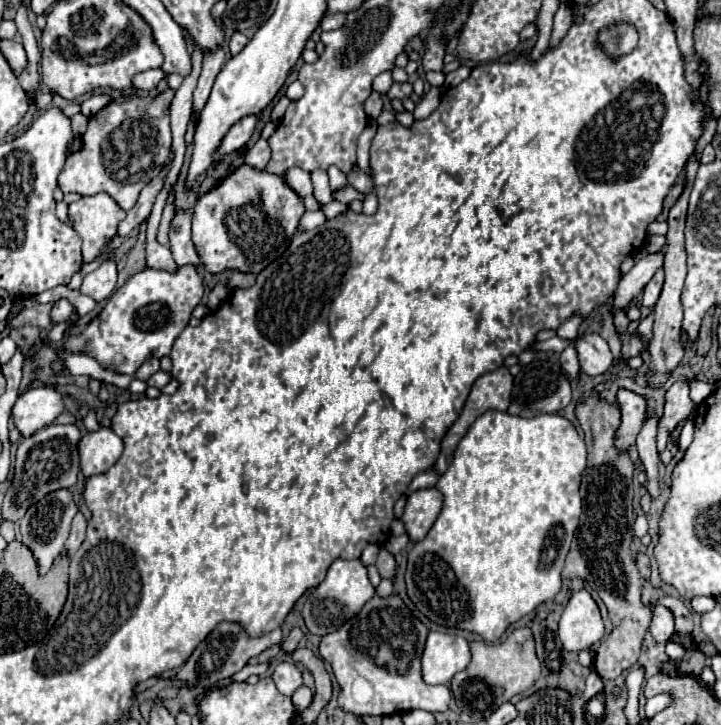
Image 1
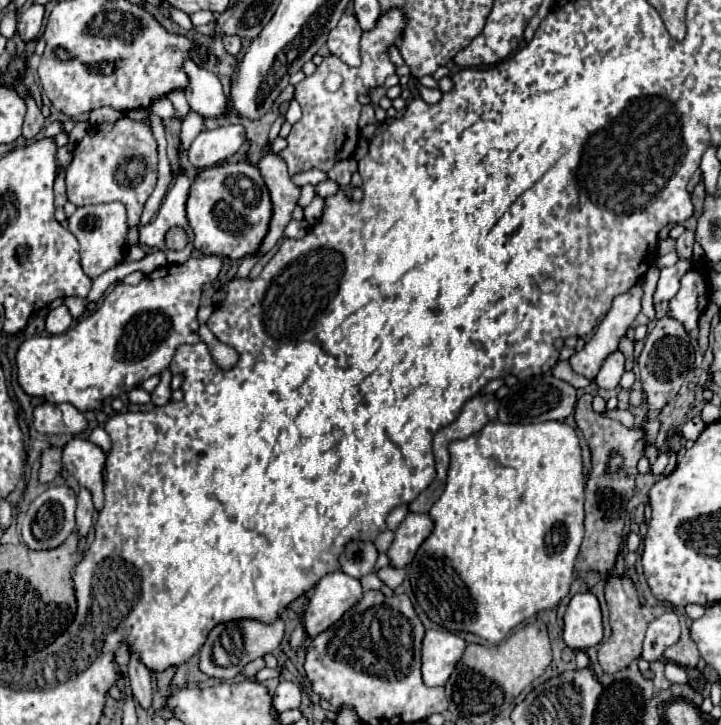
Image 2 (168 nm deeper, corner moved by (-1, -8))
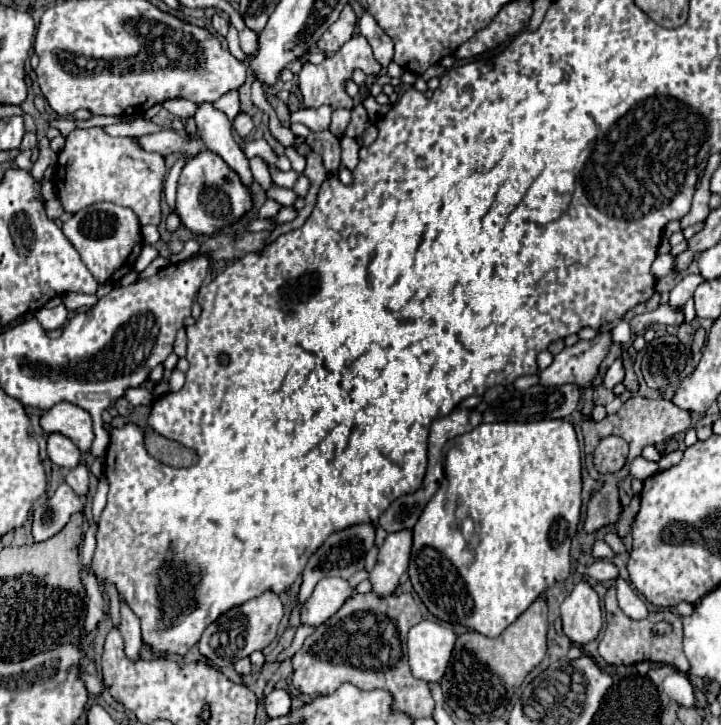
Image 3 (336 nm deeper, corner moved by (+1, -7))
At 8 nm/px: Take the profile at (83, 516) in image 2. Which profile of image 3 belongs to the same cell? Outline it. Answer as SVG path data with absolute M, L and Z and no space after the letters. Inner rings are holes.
M80 462L76 468L68 472L66 484L72 486L78 494L88 494L88 468L84 462Z

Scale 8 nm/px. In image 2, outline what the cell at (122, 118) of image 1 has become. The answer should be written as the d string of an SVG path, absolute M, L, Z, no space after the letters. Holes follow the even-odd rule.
M124 117L116 123L100 123L88 129L86 137L76 145L74 159L66 171L66 193L68 201L76 207L94 205L94 203L108 203L108 201L120 201L128 211L128 225L138 225L140 215L144 209L144 203L148 201L150 193L156 187L156 139L152 135L152 129L144 121L134 121L130 117Z

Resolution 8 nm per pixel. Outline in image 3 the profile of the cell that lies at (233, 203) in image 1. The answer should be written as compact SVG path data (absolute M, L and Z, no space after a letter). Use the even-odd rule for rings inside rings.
M202 150L196 156L188 158L178 178L176 198L176 212L188 230L192 230L194 234L212 236L214 232L220 232L224 224L236 222L250 208L252 208L250 190L240 182L238 174L232 168L228 168L228 164L218 154Z

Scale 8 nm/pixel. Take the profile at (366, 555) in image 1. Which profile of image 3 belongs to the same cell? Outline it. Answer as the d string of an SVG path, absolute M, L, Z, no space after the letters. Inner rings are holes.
M366 522L366 524L354 524L350 528L344 528L344 530L338 530L334 534L330 534L326 538L326 542L310 556L304 572L302 572L302 588L300 588L300 604L304 604L314 586L326 578L326 576L340 576L340 578L350 578L354 572L362 570L364 568L364 558L366 558L366 552L374 546L374 524Z

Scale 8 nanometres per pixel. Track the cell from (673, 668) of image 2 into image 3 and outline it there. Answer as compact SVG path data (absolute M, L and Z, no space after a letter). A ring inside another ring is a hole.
M674 672L664 680L664 692L682 708L692 708L694 706L694 694L692 694L692 684L686 674Z

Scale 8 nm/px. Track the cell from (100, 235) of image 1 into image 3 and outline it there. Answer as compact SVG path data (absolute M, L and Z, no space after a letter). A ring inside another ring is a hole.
M98 202L76 212L62 224L62 232L78 250L82 262L98 280L98 284L118 282L122 276L132 272L134 262L142 250L142 230L138 224L138 216L130 208L116 206L112 202Z

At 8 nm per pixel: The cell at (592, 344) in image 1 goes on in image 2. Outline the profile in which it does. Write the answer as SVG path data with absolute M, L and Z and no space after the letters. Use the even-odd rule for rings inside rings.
M620 351L610 353L604 359L604 365L600 367L600 373L596 375L596 385L602 389L614 389L624 373L624 355Z

